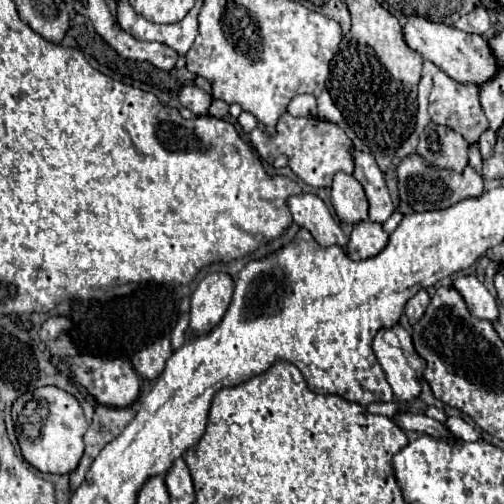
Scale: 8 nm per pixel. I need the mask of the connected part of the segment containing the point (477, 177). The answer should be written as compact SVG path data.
M419 153L407 155L397 165L397 193L399 199L405 201L413 211L433 211L433 209L447 209L461 199L477 197L483 193L483 177L471 165L465 167L463 173L439 169L433 163L427 163Z

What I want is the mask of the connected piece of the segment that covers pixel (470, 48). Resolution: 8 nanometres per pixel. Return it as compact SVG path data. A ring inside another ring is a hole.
M409 15L405 19L405 25L403 25L403 37L405 37L405 43L413 51L421 53L427 61L435 63L441 71L445 71L451 79L455 79L459 83L481 85L497 73L495 57L491 55L487 41L481 35L471 35L471 33L459 31L457 27L433 23L425 17L419 17L419 15Z

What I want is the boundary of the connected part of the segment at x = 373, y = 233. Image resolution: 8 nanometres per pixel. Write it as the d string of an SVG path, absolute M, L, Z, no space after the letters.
M361 221L353 227L353 233L351 233L349 245L347 245L347 255L353 261L375 257L387 245L387 239L389 239L389 235L385 233L381 223Z

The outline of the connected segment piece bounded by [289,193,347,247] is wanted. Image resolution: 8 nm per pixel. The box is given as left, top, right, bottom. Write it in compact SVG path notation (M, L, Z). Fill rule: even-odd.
M303 193L301 197L291 197L289 209L291 209L293 221L299 227L307 229L321 247L331 247L331 245L345 247L347 245L345 233L341 231L339 223L331 217L329 209L317 195Z

